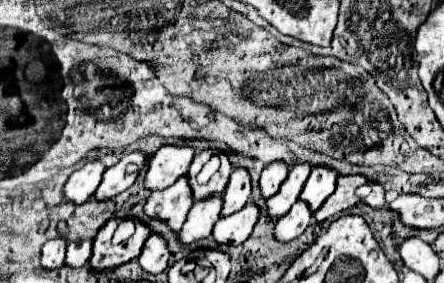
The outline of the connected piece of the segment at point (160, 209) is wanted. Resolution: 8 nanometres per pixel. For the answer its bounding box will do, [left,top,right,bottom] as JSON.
[144,175,194,231]

